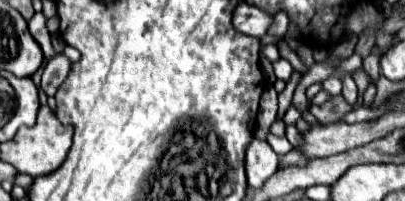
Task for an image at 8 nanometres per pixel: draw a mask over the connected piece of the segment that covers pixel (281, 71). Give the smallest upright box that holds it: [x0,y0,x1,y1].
[273,60,293,80]

